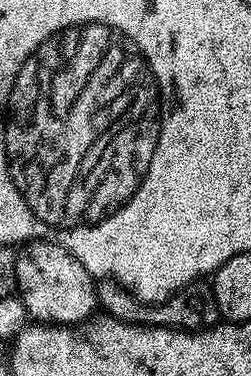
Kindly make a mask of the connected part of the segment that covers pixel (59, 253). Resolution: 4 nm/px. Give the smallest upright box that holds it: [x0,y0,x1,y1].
[16,239,97,325]

